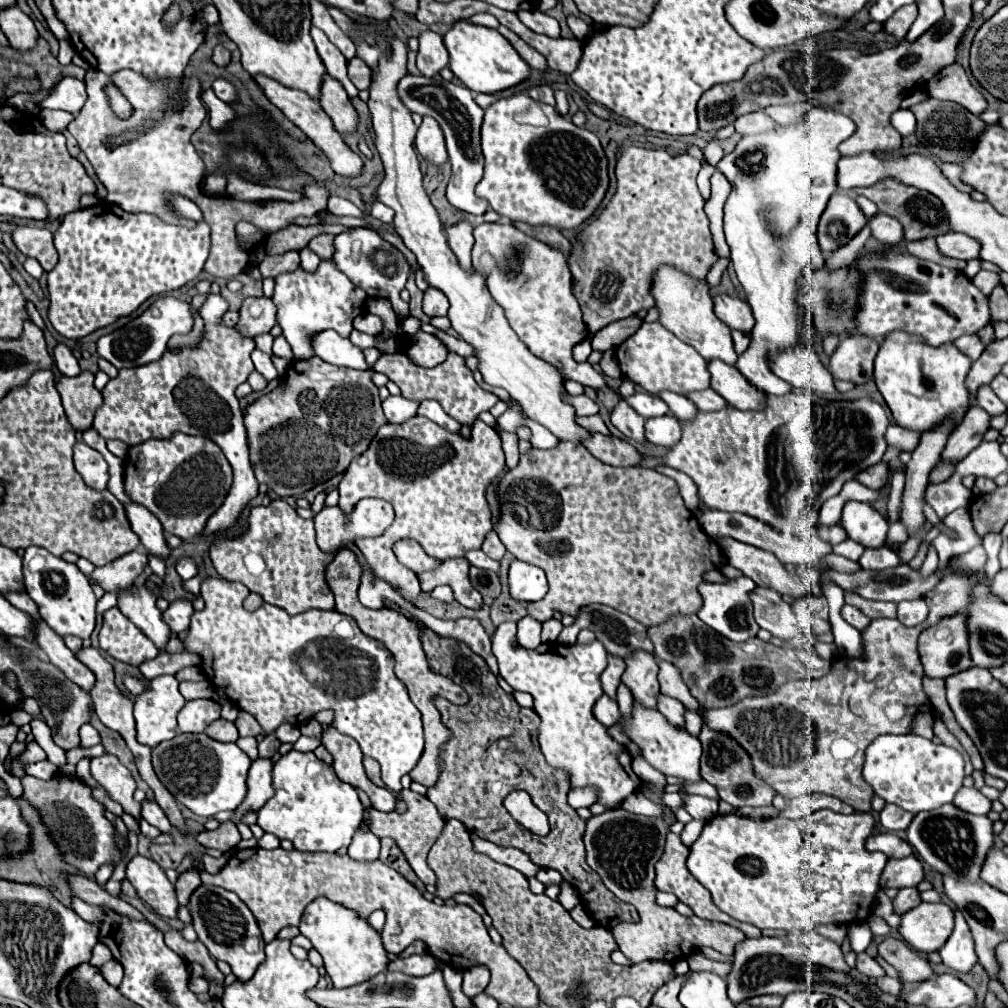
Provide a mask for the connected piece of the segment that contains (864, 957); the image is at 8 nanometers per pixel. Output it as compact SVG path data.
M858 953L858 959L856 959L856 969L860 973L864 973L866 977L884 977L884 969L868 955L868 953Z

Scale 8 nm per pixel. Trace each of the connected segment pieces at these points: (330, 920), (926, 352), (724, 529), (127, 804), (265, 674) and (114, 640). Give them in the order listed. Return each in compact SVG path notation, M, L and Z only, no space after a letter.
M316 897L306 907L300 921L300 933L306 935L312 941L314 949L322 955L326 973L330 975L336 989L364 983L388 969L390 959L388 959L388 951L384 949L380 933L354 909L334 903L328 897Z
M900 331L900 333L890 333L880 345L880 351L874 361L874 381L886 405L890 407L896 423L908 431L924 435L926 431L932 431L944 423L952 423L954 427L958 427L960 421L964 419L968 411L968 389L964 385L964 379L970 365L972 361L964 353L960 353L954 343L932 347L920 341L920 337L908 337L908 333Z
M704 511L704 515L698 519L702 529L710 537L714 538L716 535L734 537L742 543L748 543L748 545L754 545L754 547L760 547L764 551L770 551L776 555L776 559L784 565L816 565L824 555L828 555L832 551L832 547L828 543L824 543L822 539L814 537L814 543L806 543L802 537L796 537L796 535L788 535L784 531L778 531L776 527L756 519L756 517L750 517L746 513L728 513L728 511Z
M104 753L102 757L94 757L90 765L92 779L108 793L108 797L124 807L126 813L140 817L140 803L134 801L134 789L136 783L130 775L130 771L118 761L118 757Z
M208 577L202 583L200 595L204 595L206 609L192 615L190 633L182 641L190 653L198 653L202 657L202 669L206 671L208 679L214 685L224 685L232 703L252 713L266 733L276 731L282 723L298 727L318 711L332 709L336 715L332 727L356 739L362 753L378 761L382 781L388 789L402 789L402 775L410 773L422 755L422 717L412 705L404 685L394 675L394 655L380 641L366 637L350 615L336 609L308 609L298 615L288 615L282 607L264 603L256 611L246 611L243 602L249 590L240 582Z
M118 607L104 613L100 649L106 655L134 667L156 657L156 647L152 641L136 625L132 625L132 621Z

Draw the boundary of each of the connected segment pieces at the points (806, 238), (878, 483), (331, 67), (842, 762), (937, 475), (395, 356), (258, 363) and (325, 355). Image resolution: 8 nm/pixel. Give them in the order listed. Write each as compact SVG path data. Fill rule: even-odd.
M812 107L802 123L792 127L776 127L776 131L764 135L746 135L738 141L732 153L726 153L718 161L718 171L722 171L732 187L736 187L736 193L730 193L724 205L724 233L726 243L730 245L732 265L756 319L756 325L750 333L750 347L738 357L736 367L740 373L744 373L744 377L748 377L748 381L752 381L752 385L768 395L784 395L792 391L790 383L772 373L770 361L776 353L802 343L802 331L808 325L808 317L800 305L800 279L804 271L818 271L824 265L824 257L816 239L818 219L830 195L836 191L836 163L840 159L838 145L848 139L854 129L856 125L852 119L834 111Z
M880 461L880 463L864 469L862 473L858 473L854 479L860 481L862 485L870 487L870 489L880 489L888 479L888 463Z
M312 27L310 31L314 43L316 43L316 49L318 49L318 55L322 57L326 69L328 69L328 75L338 79L342 83L342 87L348 91L350 97L356 97L358 95L358 89L350 83L348 75L346 75L346 57L328 41L328 37L318 29L318 27Z
M974 573L970 577L944 577L932 593L928 593L926 601L930 607L928 621L918 627L904 627L898 619L874 619L868 629L862 631L864 639L864 657L862 659L836 659L832 663L832 671L822 679L798 679L788 681L782 685L776 693L768 697L748 697L740 701L734 707L728 709L714 709L702 713L706 723L716 731L728 731L730 737L736 737L740 745L750 753L752 765L756 769L756 775L760 775L768 785L774 787L776 793L784 797L802 797L810 793L826 793L842 799L844 803L852 805L856 811L870 811L870 801L874 797L872 787L860 777L864 749L872 743L874 737L882 733L910 733L910 723L916 711L930 711L928 697L922 691L922 665L918 659L918 635L924 627L934 625L934 621L940 621L940 617L946 617L948 613L958 613L960 609L966 609L972 603L972 589L976 583L988 583L986 573ZM866 661L872 661L872 681L868 683L864 679ZM896 679L904 681L904 695L898 697L896 693ZM890 697L898 697L896 701L902 701L908 707L908 713L900 721L892 721L886 717L884 707Z
M940 461L940 463L932 469L932 473L930 473L930 481L932 481L932 483L946 481L954 471L956 471L956 463L944 463L944 461Z
M400 345L400 349L396 353L384 353L380 351L380 357L378 361L374 363L374 371L380 371L384 375L388 375L390 381L394 381L402 395L406 399L416 399L416 401L422 401L422 399L436 399L442 409L452 417L456 419L460 425L472 425L476 421L476 417L482 413L482 411L490 411L498 397L484 391L476 381L474 381L474 375L472 371L466 367L466 361L464 357L460 357L458 353L448 353L446 361L428 369L428 367L420 367L416 365L406 349Z
M256 349L256 351L252 353L252 361L254 361L256 371L258 371L260 375L264 375L268 381L278 375L276 369L274 369L274 365L272 365L272 361L270 361L270 355L266 355L266 353L262 353L262 351Z
M320 331L314 337L314 355L332 363L332 365L342 365L342 367L352 367L352 369L368 369L362 349L350 343L350 339L342 339L334 331Z

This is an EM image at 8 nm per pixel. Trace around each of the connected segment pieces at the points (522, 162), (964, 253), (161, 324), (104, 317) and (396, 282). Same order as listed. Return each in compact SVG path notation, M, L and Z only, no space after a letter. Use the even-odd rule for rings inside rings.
M528 95L502 97L484 111L482 153L484 177L476 185L476 195L486 199L498 215L510 221L524 221L532 227L546 225L558 231L580 227L600 207L610 185L608 159L600 139L592 131L576 127L554 107L538 103Z
M946 233L940 235L938 239L938 249L948 255L948 257L956 257L956 259L976 259L980 253L980 241L976 241L974 237L968 237L966 233Z
M160 297L156 299L140 317L132 319L128 325L112 331L98 339L98 353L100 357L108 359L116 369L122 367L140 367L146 363L156 361L166 351L166 343L172 335L186 335L192 331L194 315L192 305L180 301L176 297Z
M100 203L96 207L81 208L65 215L58 233L54 235L60 261L48 273L50 291L50 321L54 329L68 337L80 339L98 327L114 323L118 317L136 311L150 295L178 289L198 277L210 251L210 229L202 223L194 229L176 227L160 221L150 213L128 213L112 203Z
M356 227L334 237L334 255L330 259L342 273L350 277L350 281L364 289L368 297L386 297L390 301L400 299L400 291L408 279L408 261L406 257L388 241L380 237L378 231L370 227Z

